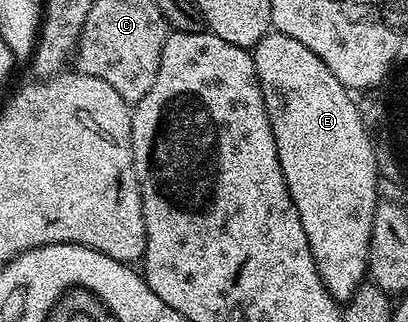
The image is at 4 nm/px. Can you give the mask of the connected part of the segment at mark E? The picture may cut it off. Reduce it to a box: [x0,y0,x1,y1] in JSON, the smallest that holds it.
[253,33,381,304]

